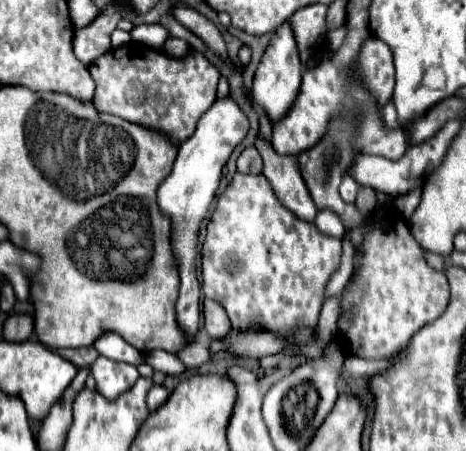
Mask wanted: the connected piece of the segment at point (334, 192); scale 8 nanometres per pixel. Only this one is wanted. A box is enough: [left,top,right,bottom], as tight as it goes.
[298,121,366,233]

